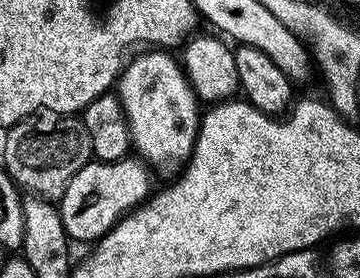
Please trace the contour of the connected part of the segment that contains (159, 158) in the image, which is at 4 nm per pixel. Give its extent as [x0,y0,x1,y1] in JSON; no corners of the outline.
[115,48,203,170]

